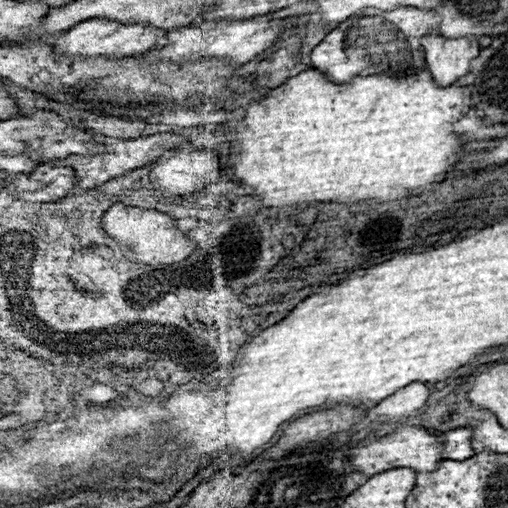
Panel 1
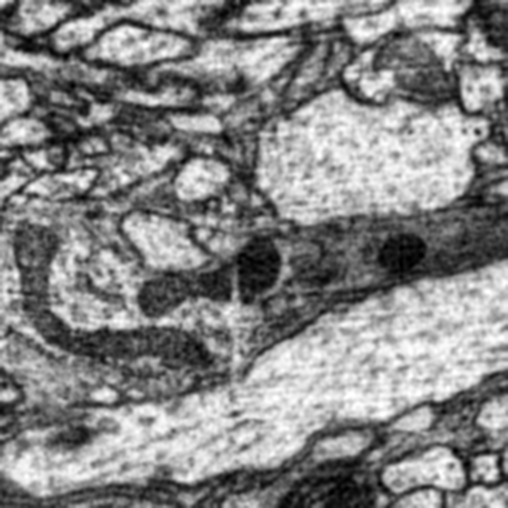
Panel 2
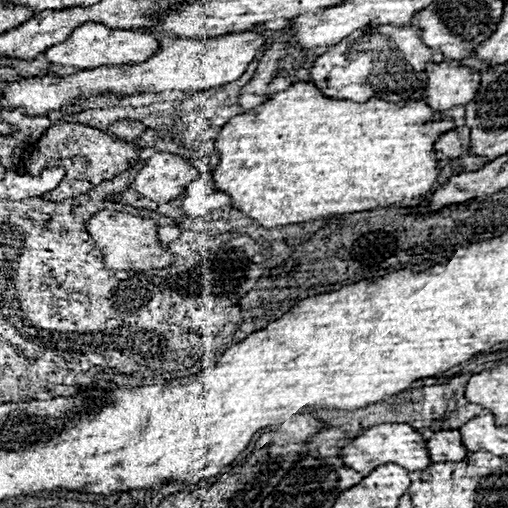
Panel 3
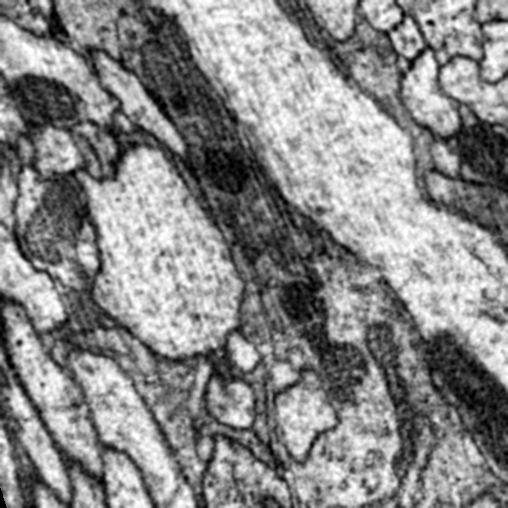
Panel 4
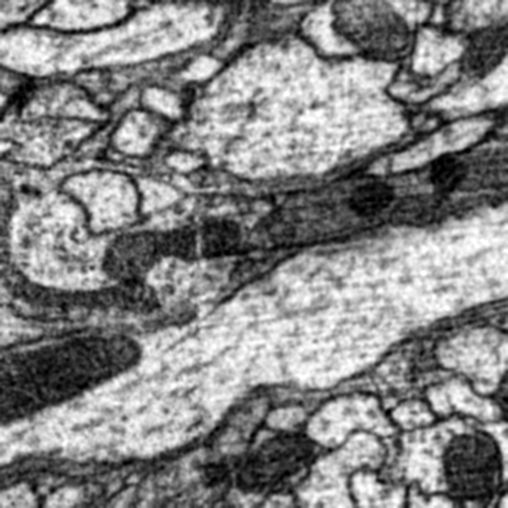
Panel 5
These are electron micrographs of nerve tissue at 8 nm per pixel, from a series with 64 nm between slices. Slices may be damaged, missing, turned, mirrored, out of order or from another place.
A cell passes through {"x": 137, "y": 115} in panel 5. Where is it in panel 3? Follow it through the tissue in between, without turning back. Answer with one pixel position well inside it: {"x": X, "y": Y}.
{"x": 164, "y": 178}

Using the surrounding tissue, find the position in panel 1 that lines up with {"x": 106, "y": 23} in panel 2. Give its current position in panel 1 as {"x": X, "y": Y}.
{"x": 72, "y": 23}

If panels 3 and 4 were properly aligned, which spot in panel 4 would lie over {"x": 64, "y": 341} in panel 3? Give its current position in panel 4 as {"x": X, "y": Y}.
{"x": 405, "y": 416}

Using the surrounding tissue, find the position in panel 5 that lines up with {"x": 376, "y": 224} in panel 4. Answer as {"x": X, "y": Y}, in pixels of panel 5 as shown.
{"x": 250, "y": 330}

